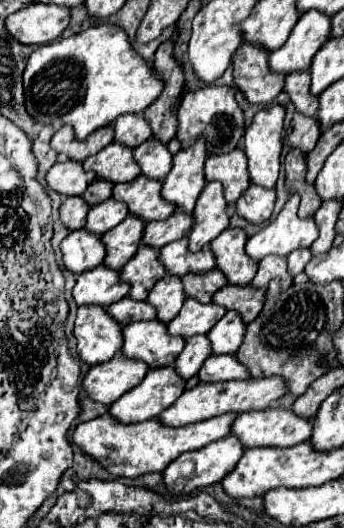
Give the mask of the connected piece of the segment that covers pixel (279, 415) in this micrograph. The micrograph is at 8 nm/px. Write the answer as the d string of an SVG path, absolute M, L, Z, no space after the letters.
M270 408L262 412L244 412L236 416L230 434L236 436L242 448L290 448L310 438L312 422L298 418L292 410Z

